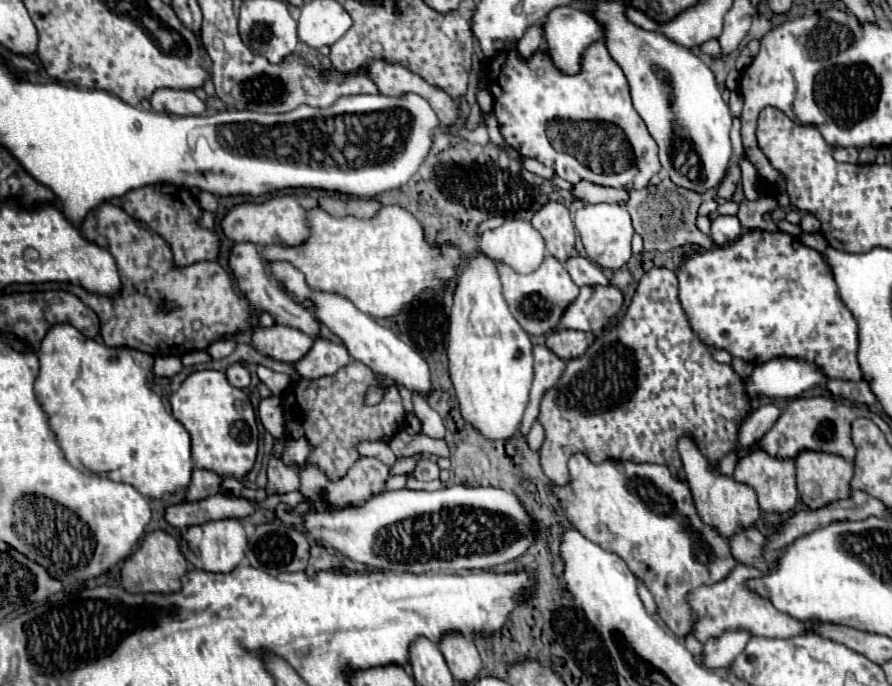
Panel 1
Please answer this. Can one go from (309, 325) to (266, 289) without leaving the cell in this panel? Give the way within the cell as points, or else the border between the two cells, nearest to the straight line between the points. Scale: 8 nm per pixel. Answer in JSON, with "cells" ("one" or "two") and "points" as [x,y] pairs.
{"cells":"one","points":[[297,321],[277,310],[276,299]]}

